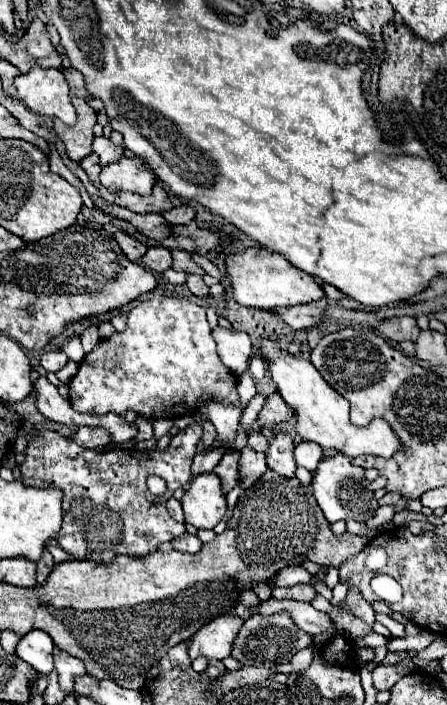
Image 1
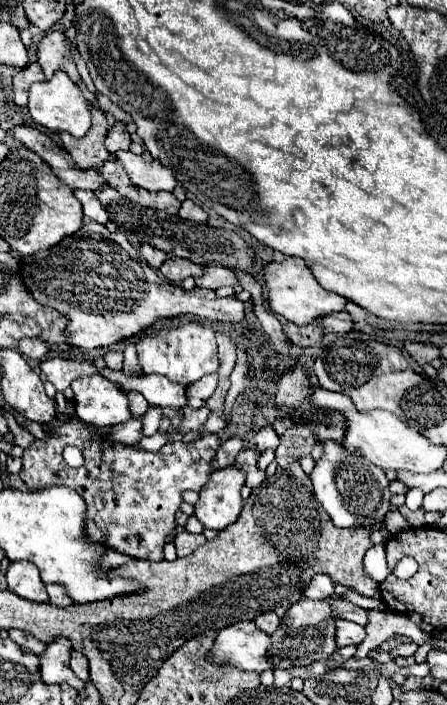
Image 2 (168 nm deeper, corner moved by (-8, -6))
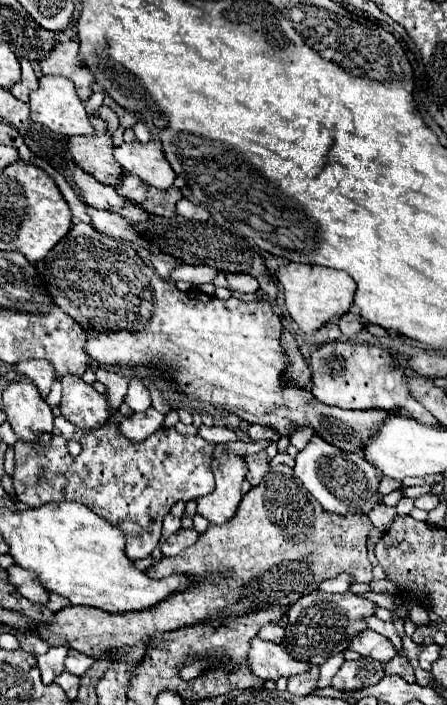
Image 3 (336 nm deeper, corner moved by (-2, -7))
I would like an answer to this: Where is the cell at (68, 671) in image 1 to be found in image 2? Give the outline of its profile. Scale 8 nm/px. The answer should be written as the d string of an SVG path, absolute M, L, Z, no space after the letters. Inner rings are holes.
M71 651L71 661L69 661L73 673L83 679L83 681L89 681L89 669L87 669L87 657L83 657L83 653L79 651Z

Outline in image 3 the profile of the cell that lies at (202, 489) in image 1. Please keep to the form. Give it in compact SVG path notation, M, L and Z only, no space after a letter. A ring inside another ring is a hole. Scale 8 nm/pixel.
M219 444L211 456L211 472L215 476L215 490L197 498L197 514L207 518L211 524L225 524L235 516L243 498L241 482L247 472L245 460Z

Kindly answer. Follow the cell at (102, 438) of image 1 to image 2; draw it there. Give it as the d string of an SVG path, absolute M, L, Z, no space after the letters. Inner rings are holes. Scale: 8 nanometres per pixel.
M129 419L109 429L109 439L121 445L135 445L141 439L141 419Z

